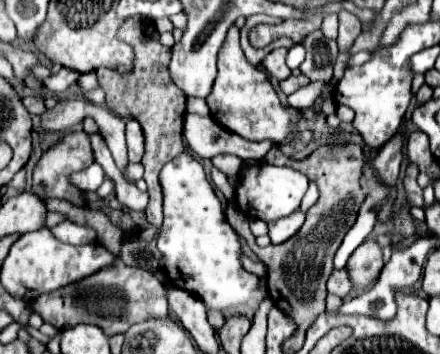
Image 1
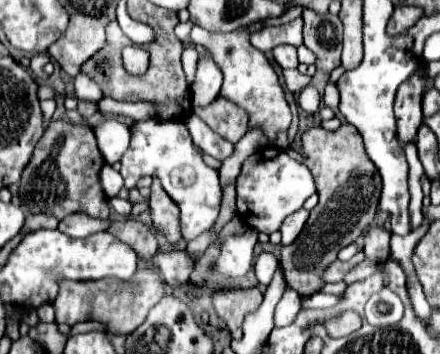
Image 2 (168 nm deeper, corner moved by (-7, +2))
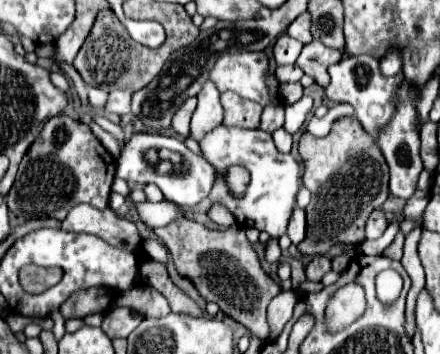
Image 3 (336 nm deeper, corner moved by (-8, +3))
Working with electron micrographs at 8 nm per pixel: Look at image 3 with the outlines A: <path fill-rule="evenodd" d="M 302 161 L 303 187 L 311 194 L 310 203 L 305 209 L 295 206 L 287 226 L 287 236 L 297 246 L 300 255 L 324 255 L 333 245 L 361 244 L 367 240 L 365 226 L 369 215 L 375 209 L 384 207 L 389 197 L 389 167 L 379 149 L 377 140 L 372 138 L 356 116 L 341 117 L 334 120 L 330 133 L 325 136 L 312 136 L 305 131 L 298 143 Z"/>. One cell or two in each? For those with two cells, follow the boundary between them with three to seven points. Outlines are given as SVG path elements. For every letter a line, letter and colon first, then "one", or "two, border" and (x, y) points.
A: two, border (305, 209), (305, 235), (297, 246)

